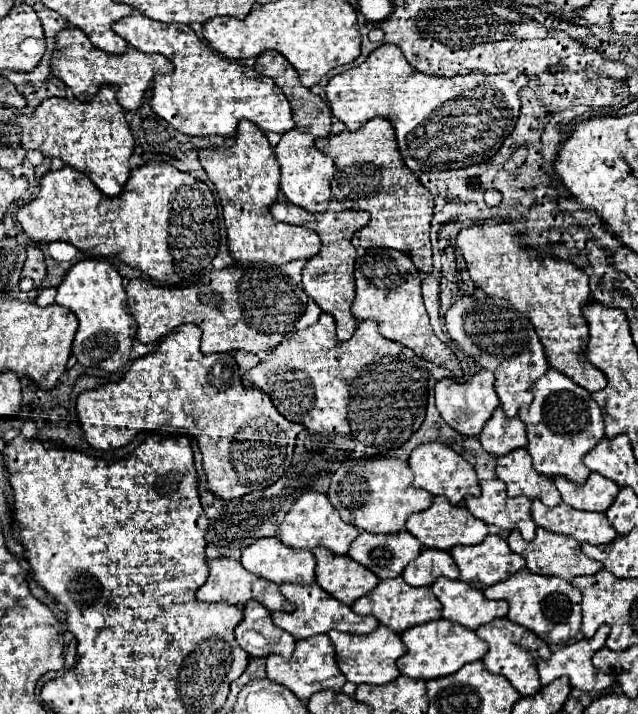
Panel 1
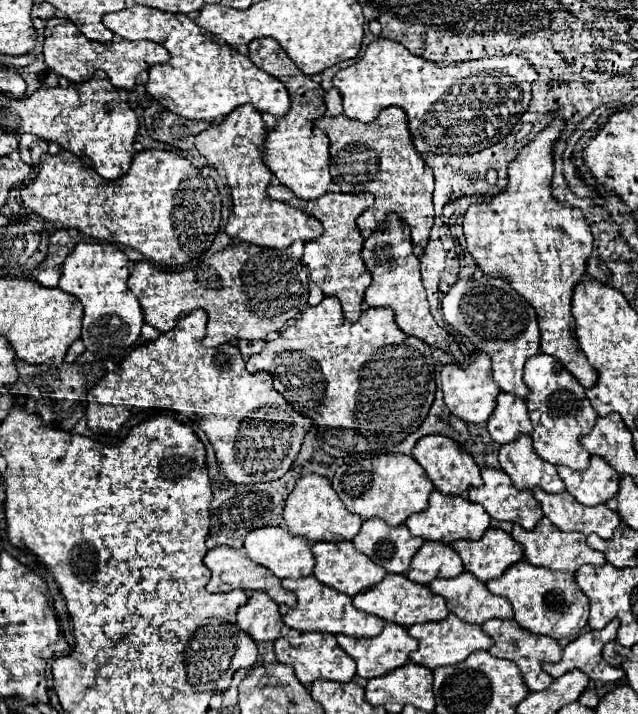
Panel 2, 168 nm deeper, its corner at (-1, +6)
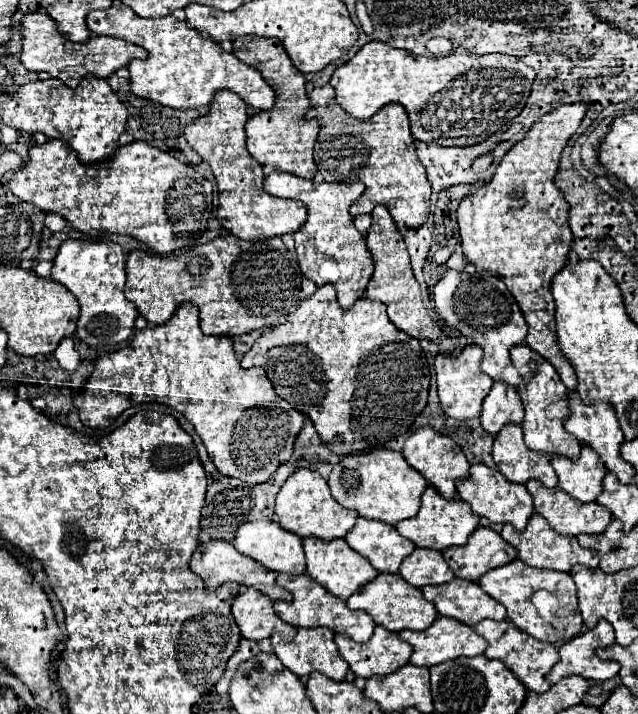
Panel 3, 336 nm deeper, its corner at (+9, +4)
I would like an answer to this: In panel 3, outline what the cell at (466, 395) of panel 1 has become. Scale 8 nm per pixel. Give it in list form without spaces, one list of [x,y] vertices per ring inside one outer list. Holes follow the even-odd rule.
[[[468,345],[458,357],[446,357],[446,355],[436,355],[434,365],[436,365],[436,383],[438,383],[438,395],[440,395],[440,405],[448,417],[454,419],[472,419],[478,417],[482,411],[482,401],[492,389],[492,379],[482,373],[480,369],[480,359],[482,359],[482,349],[478,345]]]

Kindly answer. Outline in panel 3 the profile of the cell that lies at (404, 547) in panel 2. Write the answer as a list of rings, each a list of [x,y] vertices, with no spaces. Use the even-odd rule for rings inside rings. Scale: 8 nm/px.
[[[358,517],[356,525],[344,539],[380,573],[398,573],[400,563],[414,551],[414,543],[398,535],[392,525],[364,517]]]

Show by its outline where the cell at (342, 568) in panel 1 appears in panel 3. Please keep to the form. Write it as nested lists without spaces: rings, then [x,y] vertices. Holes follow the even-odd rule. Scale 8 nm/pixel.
[[[306,537],[304,539],[304,553],[306,553],[306,563],[308,563],[306,573],[310,573],[312,579],[316,579],[332,595],[336,595],[344,601],[354,591],[358,591],[358,587],[362,587],[364,583],[374,579],[374,575],[378,575],[378,571],[370,565],[370,561],[366,557],[358,555],[344,539],[322,541],[322,539],[314,539],[314,537]]]

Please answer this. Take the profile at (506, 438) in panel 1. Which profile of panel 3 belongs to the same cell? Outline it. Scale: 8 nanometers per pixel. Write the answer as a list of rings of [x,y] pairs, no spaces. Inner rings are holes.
[[[496,381],[492,385],[492,391],[482,403],[480,419],[482,419],[482,427],[490,435],[496,435],[508,423],[520,425],[524,419],[524,411],[522,411],[522,401],[518,399],[516,387]]]

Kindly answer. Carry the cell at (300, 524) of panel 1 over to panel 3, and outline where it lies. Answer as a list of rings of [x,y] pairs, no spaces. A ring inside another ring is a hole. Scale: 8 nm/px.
[[[298,469],[286,479],[278,497],[276,497],[276,521],[282,529],[292,531],[300,537],[318,537],[324,541],[332,541],[338,537],[346,537],[346,533],[354,527],[358,513],[354,509],[346,509],[330,495],[328,483],[314,469]]]

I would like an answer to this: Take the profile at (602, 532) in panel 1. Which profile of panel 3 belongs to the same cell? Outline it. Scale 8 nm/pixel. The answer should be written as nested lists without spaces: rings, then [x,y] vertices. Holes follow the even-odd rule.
[[[530,479],[526,483],[530,495],[534,497],[534,509],[536,513],[540,513],[548,525],[558,531],[558,533],[564,533],[564,535],[580,535],[580,533],[592,533],[592,535],[600,535],[606,525],[612,521],[612,515],[606,507],[598,505],[598,503],[578,503],[572,495],[566,495],[562,489],[554,487],[554,489],[548,489],[544,487],[540,481],[536,479]]]

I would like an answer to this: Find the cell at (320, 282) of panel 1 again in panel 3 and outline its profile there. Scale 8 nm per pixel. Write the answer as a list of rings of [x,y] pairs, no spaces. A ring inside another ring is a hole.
[[[272,171],[264,179],[268,193],[278,193],[284,199],[298,199],[308,207],[306,223],[294,233],[298,265],[302,273],[322,287],[331,278],[338,291],[338,303],[350,307],[366,291],[368,281],[374,273],[374,259],[366,247],[364,235],[354,227],[354,217],[348,213],[350,205],[364,193],[362,183],[316,183],[314,179],[294,177],[286,171]],[[326,277],[326,278],[325,278]],[[334,277],[334,280],[333,280]],[[325,278],[325,279],[324,279]],[[338,278],[338,280],[337,280]]]

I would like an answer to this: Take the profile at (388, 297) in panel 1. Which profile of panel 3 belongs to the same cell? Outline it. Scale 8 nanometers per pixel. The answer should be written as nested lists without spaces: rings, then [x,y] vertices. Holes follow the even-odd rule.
[[[382,205],[374,207],[374,211],[372,211],[372,227],[370,227],[370,233],[366,235],[366,241],[368,241],[368,249],[370,249],[370,253],[374,257],[374,263],[376,263],[376,271],[374,271],[374,277],[368,283],[366,297],[386,303],[390,321],[398,329],[408,333],[410,337],[434,341],[434,343],[446,347],[446,353],[450,353],[454,347],[448,341],[448,337],[444,335],[444,331],[438,327],[438,323],[430,317],[428,309],[422,303],[420,285],[418,285],[418,281],[416,281],[416,277],[412,273],[412,265],[410,265],[410,257],[408,257],[404,239],[402,239],[400,231],[396,229],[396,223],[394,223],[394,219],[388,213],[386,207],[382,207]]]

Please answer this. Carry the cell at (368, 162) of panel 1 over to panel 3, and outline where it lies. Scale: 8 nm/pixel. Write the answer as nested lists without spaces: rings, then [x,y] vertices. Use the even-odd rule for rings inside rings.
[[[330,103],[328,107],[312,107],[308,115],[320,121],[314,159],[324,181],[362,181],[366,185],[362,197],[350,207],[352,217],[372,213],[376,205],[386,205],[398,225],[414,229],[426,221],[432,195],[430,181],[426,179],[426,169],[416,157],[410,119],[402,105],[390,103],[370,119],[354,119],[352,115],[346,115],[338,103]]]

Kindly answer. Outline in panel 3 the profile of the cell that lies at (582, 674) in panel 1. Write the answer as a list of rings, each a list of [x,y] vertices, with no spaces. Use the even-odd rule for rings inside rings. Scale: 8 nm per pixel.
[[[600,619],[594,629],[580,633],[560,647],[560,661],[548,675],[550,683],[558,683],[568,675],[580,675],[584,679],[606,681],[618,675],[620,665],[616,661],[602,661],[596,657],[596,649],[614,643],[614,629],[606,619]]]

